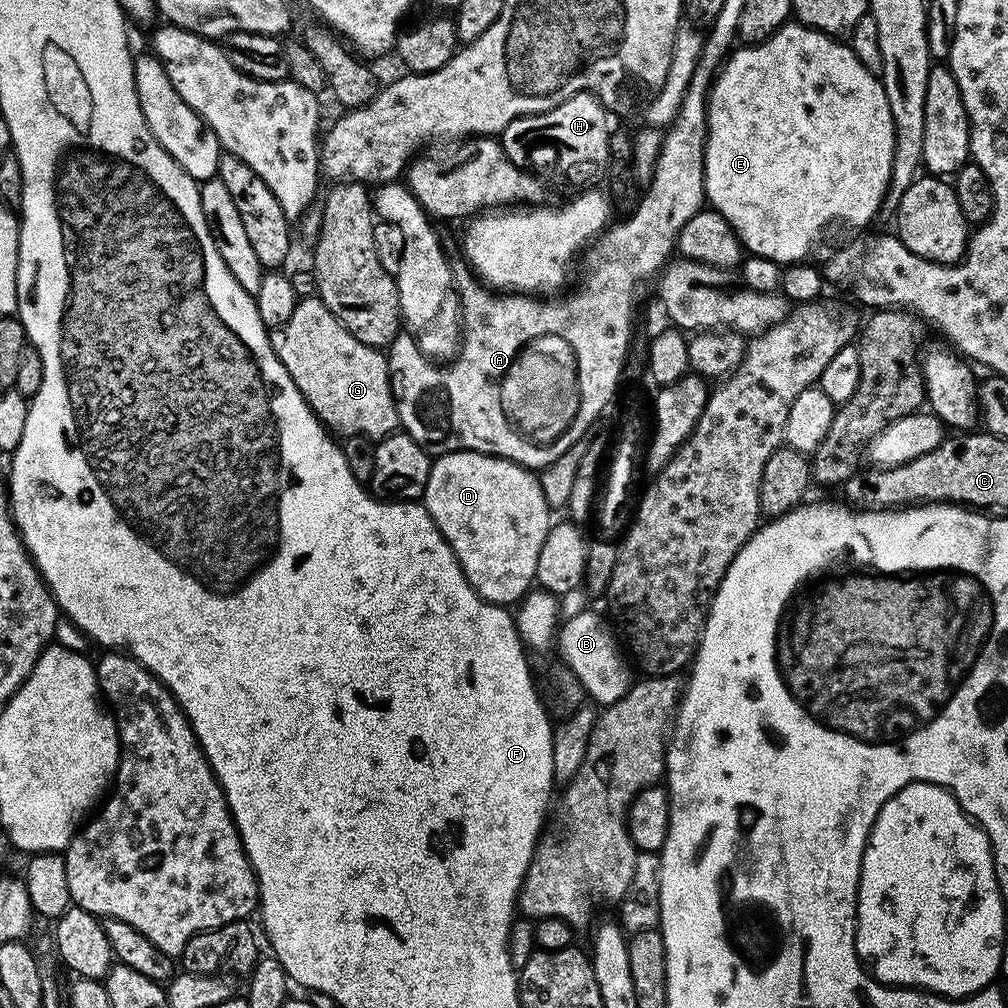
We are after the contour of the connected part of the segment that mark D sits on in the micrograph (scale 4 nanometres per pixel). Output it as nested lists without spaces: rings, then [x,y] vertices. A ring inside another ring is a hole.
[[[446,452],[433,459],[422,503],[450,550],[454,550],[470,586],[481,598],[501,606],[512,606],[524,599],[533,587],[538,554],[550,527],[550,509],[546,498],[542,498],[542,486],[535,471],[501,456],[487,456],[485,452]]]

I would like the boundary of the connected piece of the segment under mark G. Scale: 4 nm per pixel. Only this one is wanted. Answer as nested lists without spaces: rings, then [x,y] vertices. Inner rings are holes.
[[[319,296],[297,299],[294,314],[290,314],[290,322],[286,322],[281,328],[271,329],[270,335],[278,362],[286,366],[286,374],[294,378],[294,386],[298,386],[302,398],[311,406],[312,413],[325,429],[333,433],[341,432],[341,437],[344,438],[366,436],[373,442],[397,431],[396,399],[392,397],[387,355],[381,349],[367,348],[362,342],[358,342],[358,338],[354,338],[354,334],[350,334],[350,330],[346,330],[346,326],[342,326],[342,322],[338,322],[334,314],[330,314]]]

